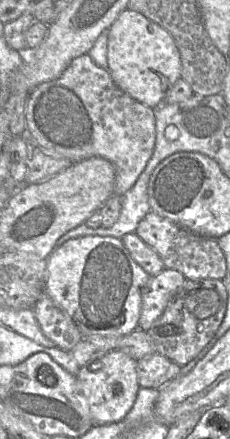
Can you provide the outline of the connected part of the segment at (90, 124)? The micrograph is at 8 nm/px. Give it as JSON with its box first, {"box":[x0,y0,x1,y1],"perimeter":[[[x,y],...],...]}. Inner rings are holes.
{"box":[25,54,155,197],"perimeter":[[[88,54],[74,58],[59,78],[41,83],[30,91],[25,120],[26,135],[31,148],[38,146],[48,155],[63,157],[72,163],[92,157],[102,157],[110,161],[116,170],[114,195],[119,197],[134,186],[155,148],[155,109],[122,91],[114,83],[110,72],[96,65]]]}

